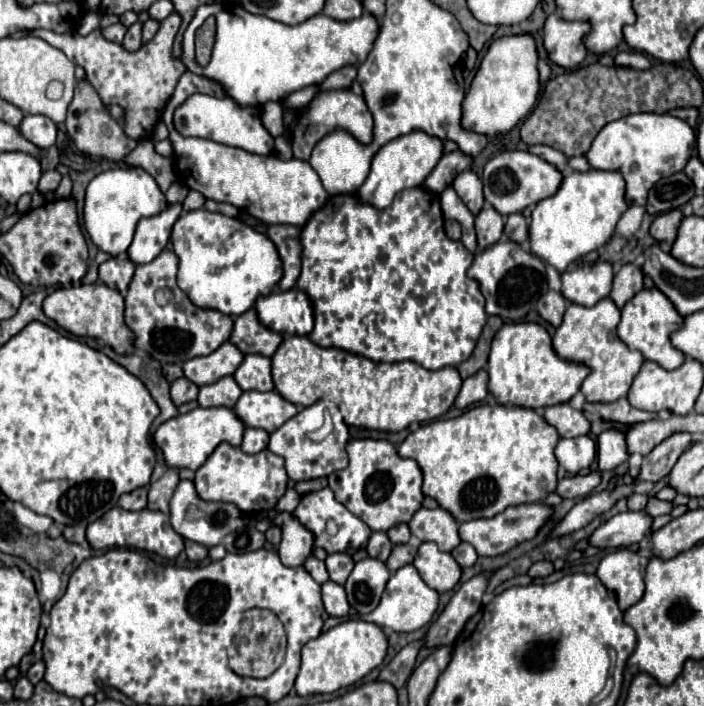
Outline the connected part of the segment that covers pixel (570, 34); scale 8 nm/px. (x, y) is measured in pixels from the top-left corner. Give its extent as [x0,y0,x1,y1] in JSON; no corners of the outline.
[544,13,588,69]

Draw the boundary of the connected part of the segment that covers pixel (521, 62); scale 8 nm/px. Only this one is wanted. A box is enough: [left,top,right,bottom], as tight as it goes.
[462,33,538,135]

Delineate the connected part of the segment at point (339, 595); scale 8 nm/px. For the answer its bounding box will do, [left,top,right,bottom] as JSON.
[322,581,350,615]

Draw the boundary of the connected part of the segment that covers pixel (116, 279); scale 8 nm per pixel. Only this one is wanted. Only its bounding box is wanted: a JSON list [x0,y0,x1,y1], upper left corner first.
[98,255,136,295]

